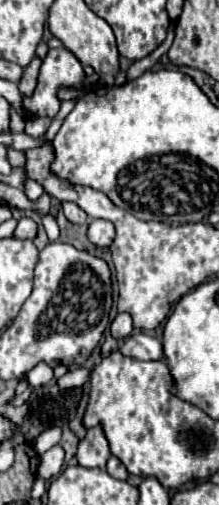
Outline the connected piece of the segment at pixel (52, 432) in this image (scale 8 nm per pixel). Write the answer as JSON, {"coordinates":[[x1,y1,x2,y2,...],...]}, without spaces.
{"coordinates":[[51,427,51,429,45,429,43,433,39,433,35,439,33,439,33,445,37,447,39,453,45,453,47,449,51,449,53,445,57,445,61,441,61,427]]}

